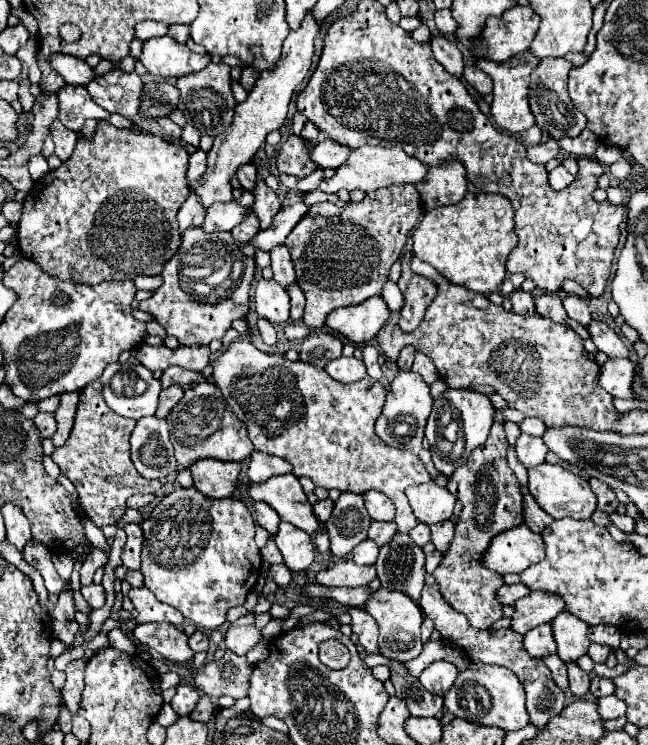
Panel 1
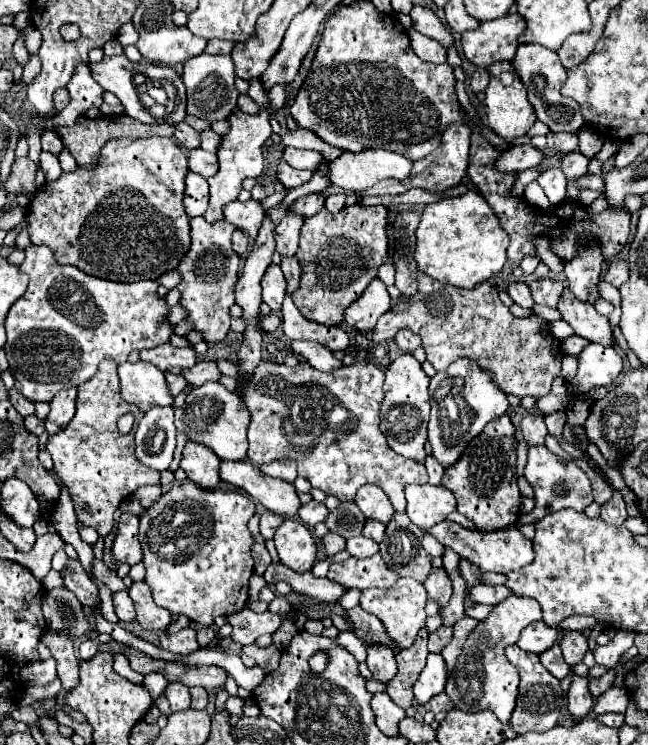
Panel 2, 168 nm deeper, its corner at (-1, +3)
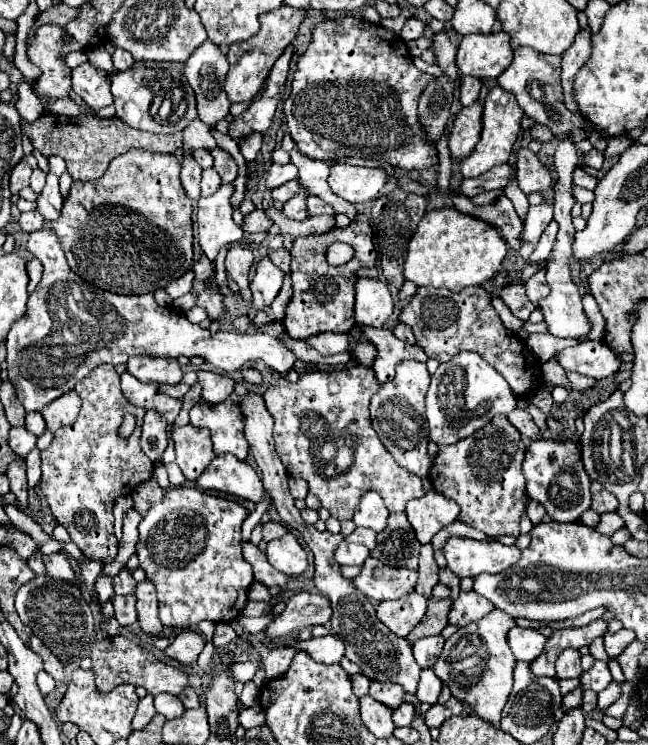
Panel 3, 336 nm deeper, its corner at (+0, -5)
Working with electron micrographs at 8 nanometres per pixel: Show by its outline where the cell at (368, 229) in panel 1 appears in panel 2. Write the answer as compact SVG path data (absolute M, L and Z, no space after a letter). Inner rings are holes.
M351 205L339 213L321 209L305 219L295 255L301 265L301 285L293 293L293 303L309 321L339 325L339 313L357 301L365 287L377 277L377 269L389 259L387 217L389 209L383 205Z

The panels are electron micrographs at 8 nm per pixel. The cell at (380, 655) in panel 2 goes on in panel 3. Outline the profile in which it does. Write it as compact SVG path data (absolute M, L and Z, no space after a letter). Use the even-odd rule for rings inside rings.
M372 681L370 695L390 709L398 709L404 703L404 689L400 689L400 685L392 685L390 681L386 683Z

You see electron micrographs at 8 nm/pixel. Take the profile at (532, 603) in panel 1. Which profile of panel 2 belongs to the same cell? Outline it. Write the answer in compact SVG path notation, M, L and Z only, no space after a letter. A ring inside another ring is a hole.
M511 595L495 605L493 613L485 621L481 621L477 629L469 633L463 645L463 653L449 675L445 693L451 697L455 709L465 713L493 711L499 721L509 723L509 717L515 711L515 703L519 695L519 673L507 661L503 649L507 645L517 643L519 633L533 621L541 621L541 619L543 619L541 605L533 597Z

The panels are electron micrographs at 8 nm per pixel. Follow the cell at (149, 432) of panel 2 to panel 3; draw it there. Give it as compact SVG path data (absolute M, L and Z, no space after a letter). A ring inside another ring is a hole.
M148 409L142 425L142 451L150 457L150 461L158 461L168 445L168 423L156 409Z

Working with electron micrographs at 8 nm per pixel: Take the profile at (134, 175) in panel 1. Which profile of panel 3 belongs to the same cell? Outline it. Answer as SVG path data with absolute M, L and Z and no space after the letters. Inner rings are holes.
M130 149L110 163L102 179L72 183L62 215L50 223L50 227L62 243L68 265L86 283L118 295L146 295L156 289L164 289L170 281L182 277L190 269L194 239L192 212L193 201L180 183L178 157Z

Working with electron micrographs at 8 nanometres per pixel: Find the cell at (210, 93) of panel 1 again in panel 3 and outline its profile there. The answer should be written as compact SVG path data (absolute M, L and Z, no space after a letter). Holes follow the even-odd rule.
M206 39L186 61L184 75L196 93L198 119L206 125L216 125L230 111L230 103L224 97L226 73L228 59L210 39Z

